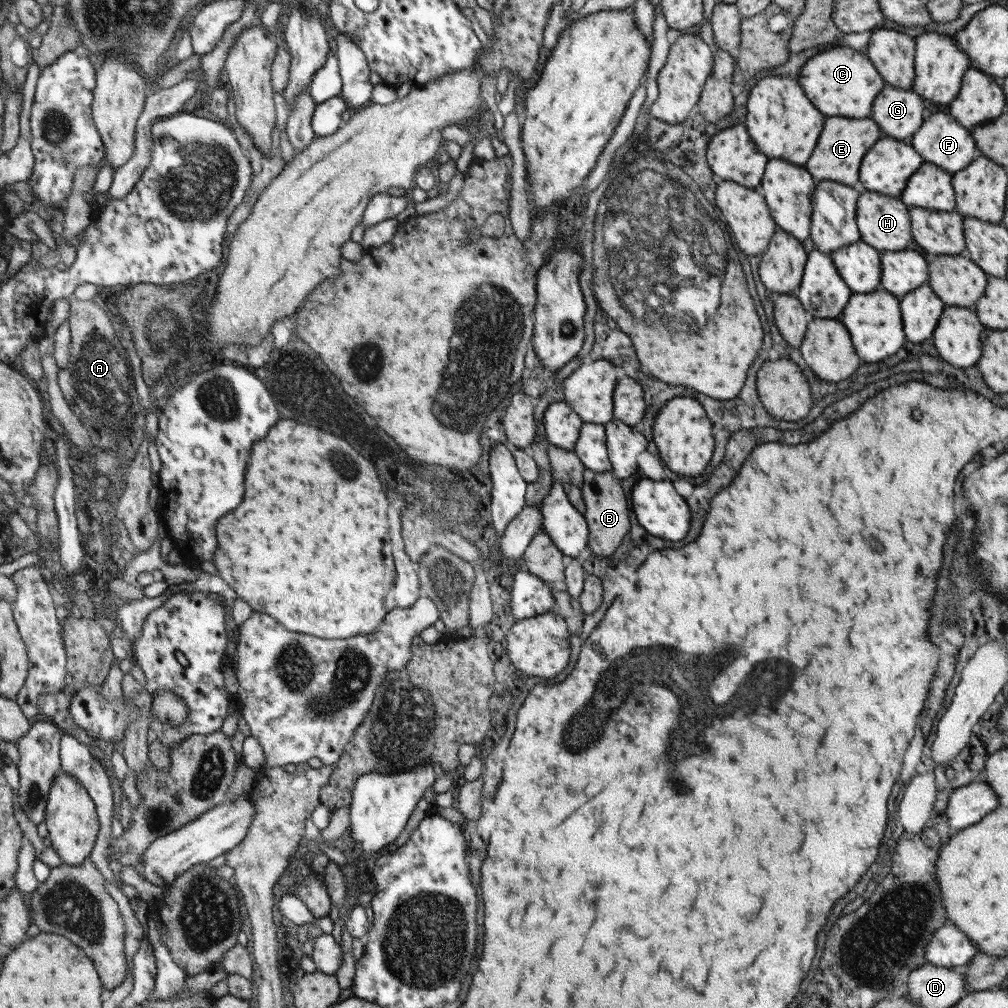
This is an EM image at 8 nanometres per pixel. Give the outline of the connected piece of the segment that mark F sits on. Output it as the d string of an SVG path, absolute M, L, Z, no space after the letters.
M940 111L932 113L930 117L924 120L922 126L914 133L909 143L925 162L936 164L940 169L950 174L964 170L978 155L972 130L964 128L952 114Z

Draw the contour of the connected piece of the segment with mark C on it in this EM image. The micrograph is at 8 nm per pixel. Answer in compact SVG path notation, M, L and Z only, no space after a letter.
M833 45L809 58L800 70L800 86L806 98L824 116L844 116L844 118L866 118L872 113L872 103L885 87L885 81L875 70L870 59L848 46Z

